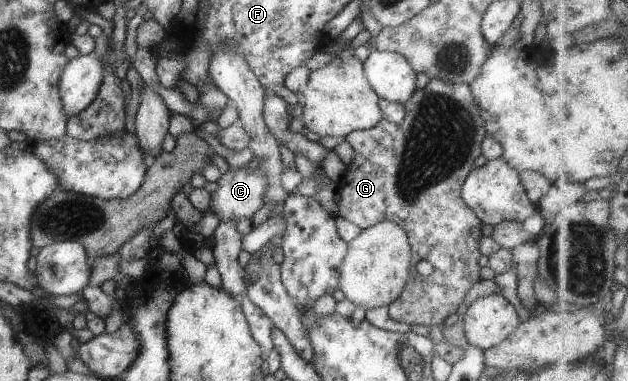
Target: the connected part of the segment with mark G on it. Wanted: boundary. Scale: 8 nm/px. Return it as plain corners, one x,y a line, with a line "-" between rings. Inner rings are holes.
431,78
425,87
417,88
413,92
413,95
404,103
404,108
406,114
401,123
394,124
387,120
381,120
375,127
366,130
355,130
345,136
345,139
353,146
354,156
350,160
349,165
347,165
347,173
345,173
343,180
339,184
339,216
351,221
351,223
361,227
363,230
373,227
379,222
391,222
396,223
407,232
410,250
412,251
409,277
397,302
388,305
388,314
393,321
399,321
403,324
409,323
411,325
428,325
431,327
443,324
447,317
457,312
457,308
465,299
469,289
480,281
479,270
481,265
479,265
479,256
481,253
479,247
483,237
481,233
482,221
463,201
461,190
463,183
465,183
465,178
474,168
473,161
482,154
482,141
487,133
484,119
481,117
481,110
477,105
477,100
473,97
469,84
454,84
443,81
441,78
-
419,261
430,261
432,263
434,269
429,276
422,276
417,272
415,266

